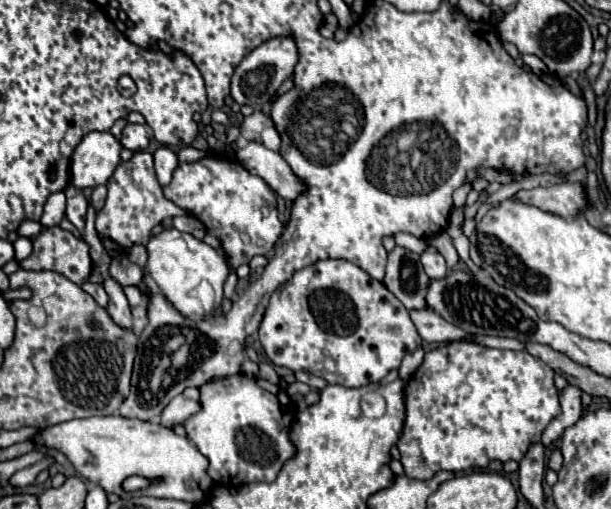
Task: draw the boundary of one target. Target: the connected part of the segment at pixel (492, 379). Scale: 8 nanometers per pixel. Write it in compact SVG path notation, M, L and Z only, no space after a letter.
M465 341L427 351L421 367L411 375L405 387L407 417L397 443L405 475L413 479L427 479L441 469L467 471L487 467L491 459L499 459L501 463L509 459L519 461L531 441L539 441L547 421L559 415L553 375L555 373L547 363L527 351L499 351Z

